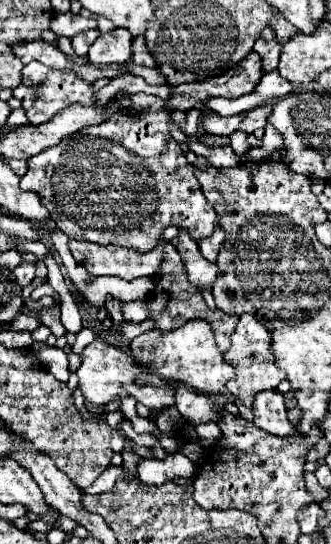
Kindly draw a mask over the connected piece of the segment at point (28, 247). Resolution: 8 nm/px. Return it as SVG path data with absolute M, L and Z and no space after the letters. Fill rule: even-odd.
M19 241L17 251L27 251L27 253L33 253L39 261L45 261L45 257L49 257L49 255L51 255L49 247L47 247L47 245L43 245L41 241Z

